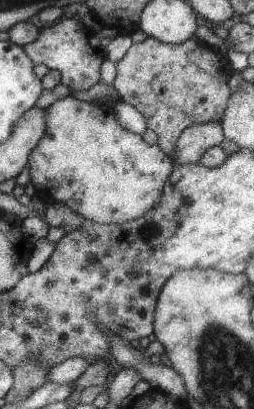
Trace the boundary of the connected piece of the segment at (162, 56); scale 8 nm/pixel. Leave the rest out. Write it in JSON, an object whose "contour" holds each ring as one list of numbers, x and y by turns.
{"contour":[[149,37,132,43,116,62,112,83,118,100,135,107,143,115,146,129,158,137,157,145,172,160,180,134,193,123,215,123,224,118,231,91,227,87,233,63,224,52,212,50,194,37,185,43,157,45,149,53]]}

